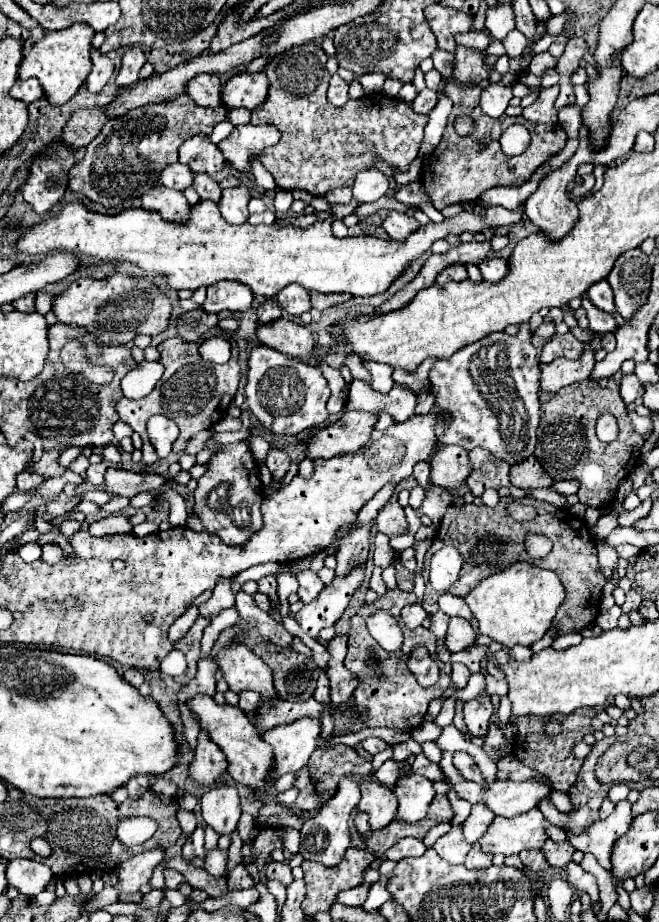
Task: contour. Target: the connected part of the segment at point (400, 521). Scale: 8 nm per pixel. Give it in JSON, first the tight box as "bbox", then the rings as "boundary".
{"bbox":[376,496,408,536],"boundary":[[[392,496],[386,502],[386,506],[378,512],[376,526],[386,536],[402,536],[408,532],[408,520],[406,520],[406,514],[404,514],[402,506],[398,504],[396,496]]]}

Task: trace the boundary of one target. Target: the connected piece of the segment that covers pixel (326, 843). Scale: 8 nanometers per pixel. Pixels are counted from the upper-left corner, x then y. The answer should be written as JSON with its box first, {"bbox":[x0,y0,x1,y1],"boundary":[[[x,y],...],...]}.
{"bbox":[300,776,360,866],"boundary":[[[346,776],[340,780],[338,790],[330,800],[326,800],[320,808],[320,812],[314,818],[308,818],[304,828],[302,828],[302,838],[300,838],[300,854],[304,860],[316,860],[326,866],[336,866],[346,848],[350,846],[350,832],[348,832],[348,820],[354,814],[356,806],[360,802],[360,782],[352,776]]]}

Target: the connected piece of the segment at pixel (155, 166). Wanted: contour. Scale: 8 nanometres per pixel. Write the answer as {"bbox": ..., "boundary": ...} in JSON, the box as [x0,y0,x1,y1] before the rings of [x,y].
{"bbox":[68,94,224,210],"boundary":[[[188,94],[170,102],[148,104],[120,118],[108,120],[100,134],[86,146],[86,158],[80,164],[74,164],[68,172],[70,190],[106,210],[120,210],[126,200],[142,198],[150,188],[160,186],[160,172],[168,164],[178,162],[178,148],[188,136],[210,134],[214,126],[224,120],[224,106],[204,108]]]}

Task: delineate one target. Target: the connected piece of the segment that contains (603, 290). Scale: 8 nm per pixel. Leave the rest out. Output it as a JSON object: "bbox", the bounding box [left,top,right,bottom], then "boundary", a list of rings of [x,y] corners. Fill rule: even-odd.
{"bbox":[588,280,614,314],"boundary":[[[600,280],[600,282],[596,282],[592,288],[588,288],[588,300],[596,306],[596,308],[600,308],[600,310],[604,310],[604,312],[608,312],[608,314],[612,314],[614,312],[614,308],[612,308],[612,288],[610,288],[610,284],[608,284],[608,280]]]}

